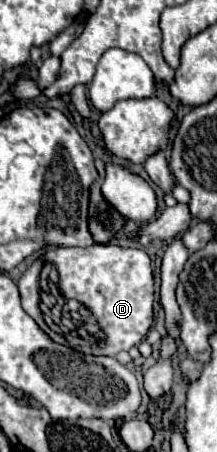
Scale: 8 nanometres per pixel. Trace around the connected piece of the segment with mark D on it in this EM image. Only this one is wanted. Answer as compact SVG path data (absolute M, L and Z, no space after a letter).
M94 243L90 247L52 247L22 273L18 289L24 311L38 323L38 327L56 343L74 347L80 353L114 357L116 353L138 345L154 323L154 275L150 257L142 249L124 249L112 243Z

